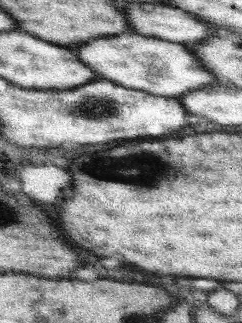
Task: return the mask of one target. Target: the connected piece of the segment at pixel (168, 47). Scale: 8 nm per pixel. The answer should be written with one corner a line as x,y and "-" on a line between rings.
130,33
97,37
85,44
71,46
78,59
90,66
99,77
117,82
131,89
140,89
150,94
178,98
183,93
206,88
218,83
218,77
208,70
189,46
163,40
158,37
147,37

